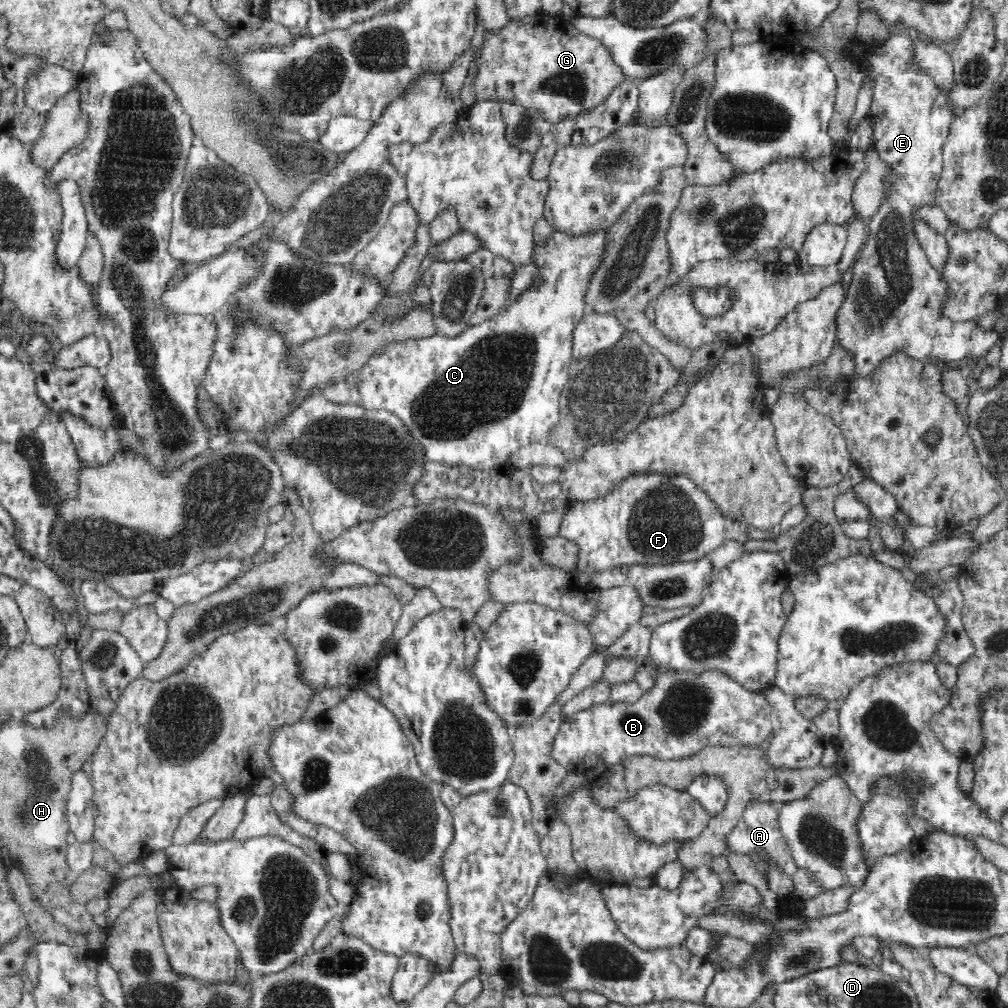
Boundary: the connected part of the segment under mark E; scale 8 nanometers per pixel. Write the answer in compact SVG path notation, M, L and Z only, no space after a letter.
M907 32L890 35L883 44L875 46L867 56L866 77L871 77L874 92L867 114L872 125L873 146L880 160L887 166L885 182L886 198L874 216L869 217L869 238L861 248L854 266L852 280L846 288L844 302L836 311L836 347L844 349L854 360L851 378L867 380L892 356L906 355L920 362L932 361L945 366L948 362L965 359L982 359L995 346L999 333L985 329L978 319L954 320L944 315L944 304L951 299L951 288L941 270L932 266L916 235L916 212L925 207L936 208L937 186L943 168L943 148L950 128L958 112L951 98L939 88L935 79L922 70L916 60L916 44Z

